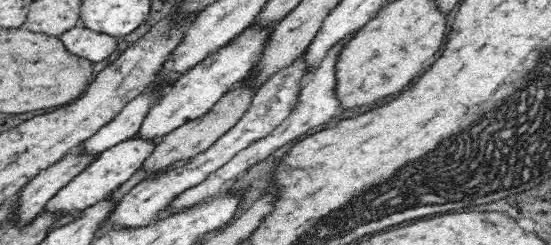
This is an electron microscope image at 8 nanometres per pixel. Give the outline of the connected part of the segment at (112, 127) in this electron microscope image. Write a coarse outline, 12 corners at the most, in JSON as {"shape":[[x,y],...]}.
{"shape":[[155,82],[82,144],[104,153],[134,137],[154,104],[174,87]]}

